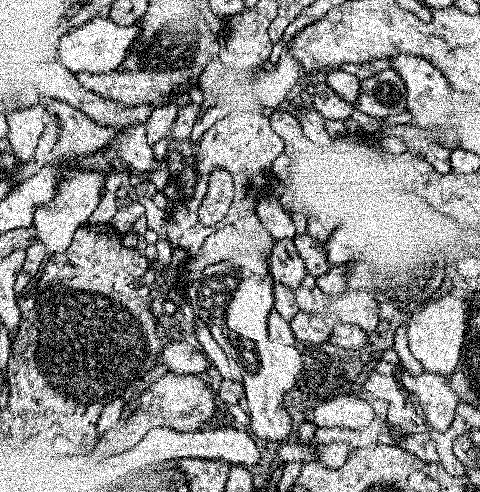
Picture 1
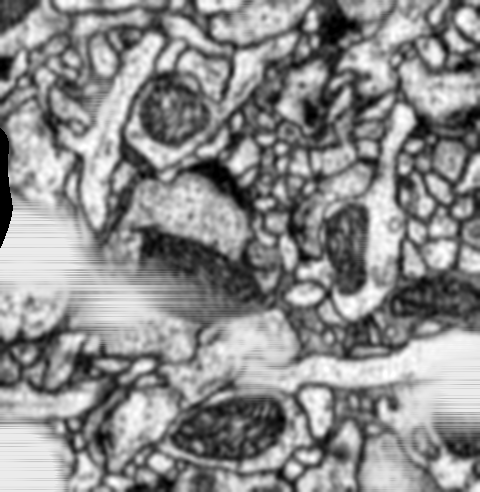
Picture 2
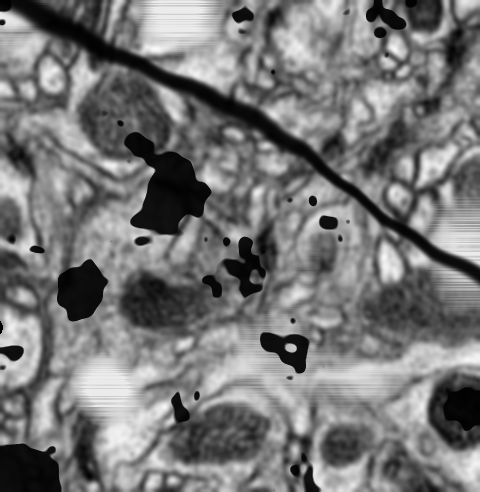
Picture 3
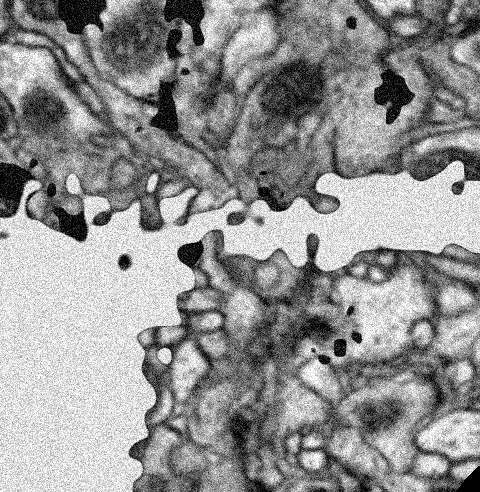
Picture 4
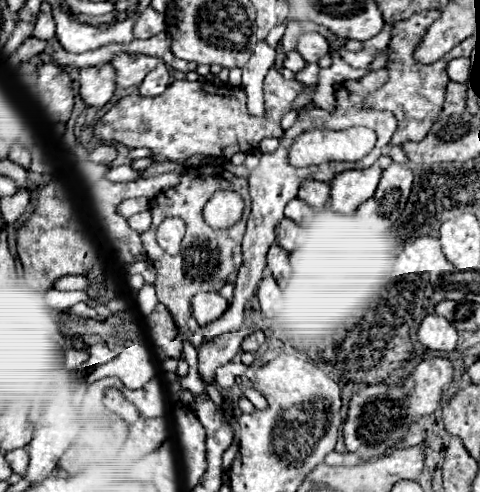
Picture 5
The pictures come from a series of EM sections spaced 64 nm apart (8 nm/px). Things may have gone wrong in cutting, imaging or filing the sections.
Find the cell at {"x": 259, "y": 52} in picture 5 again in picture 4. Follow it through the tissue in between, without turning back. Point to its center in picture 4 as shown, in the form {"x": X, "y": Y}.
{"x": 319, "y": 376}

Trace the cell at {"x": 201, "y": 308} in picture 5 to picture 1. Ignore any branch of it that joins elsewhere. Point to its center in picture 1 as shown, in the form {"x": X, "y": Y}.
{"x": 182, "y": 358}

